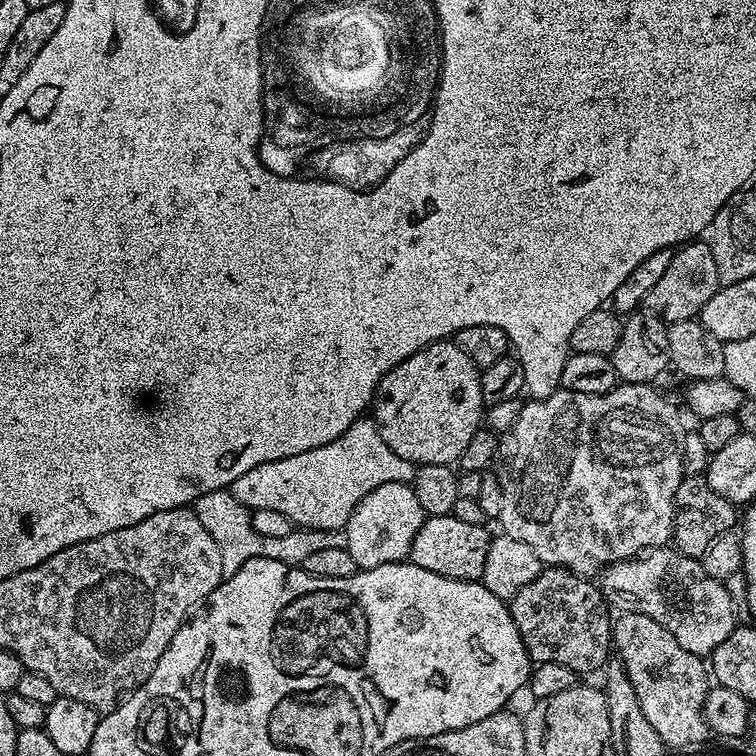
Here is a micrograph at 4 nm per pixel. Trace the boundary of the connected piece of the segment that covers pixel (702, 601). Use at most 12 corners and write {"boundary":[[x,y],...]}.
{"boundary":[[672,546],[607,565],[613,609],[701,658],[738,627],[729,585]]}

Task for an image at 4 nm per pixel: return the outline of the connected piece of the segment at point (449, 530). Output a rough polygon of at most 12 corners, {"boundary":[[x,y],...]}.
{"boundary":[[429,516],[411,563],[479,581],[492,536],[484,524]]}

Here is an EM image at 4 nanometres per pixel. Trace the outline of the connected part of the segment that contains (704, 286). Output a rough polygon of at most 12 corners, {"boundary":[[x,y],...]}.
{"boundary":[[711,243],[673,251],[647,311],[695,320],[722,285]]}

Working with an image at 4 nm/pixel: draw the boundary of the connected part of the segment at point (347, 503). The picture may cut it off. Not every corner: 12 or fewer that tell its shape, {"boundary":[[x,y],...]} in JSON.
{"boundary":[[375,419],[334,442],[262,462],[231,484],[250,510],[301,529],[343,529],[417,465]]}

